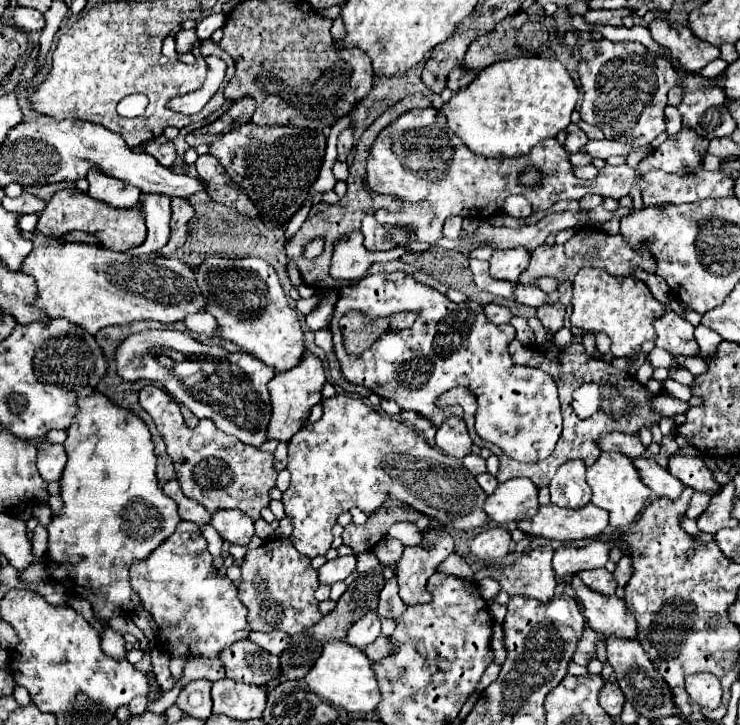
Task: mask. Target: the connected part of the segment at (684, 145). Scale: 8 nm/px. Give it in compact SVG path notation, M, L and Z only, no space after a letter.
M682 126L682 130L674 136L670 136L664 144L656 148L656 152L648 158L644 158L636 172L646 174L648 170L664 170L664 172L682 172L682 170L694 170L706 148L708 148L708 138L700 138L694 130L688 130L688 126Z

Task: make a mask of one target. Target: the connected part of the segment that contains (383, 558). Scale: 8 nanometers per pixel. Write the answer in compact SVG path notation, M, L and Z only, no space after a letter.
M384 538L382 542L378 542L372 552L376 554L376 558L384 564L390 566L396 572L396 560L400 560L400 542L394 538Z

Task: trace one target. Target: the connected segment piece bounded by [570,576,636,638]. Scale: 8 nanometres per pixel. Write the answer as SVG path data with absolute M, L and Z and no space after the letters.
M578 576L572 578L572 588L582 606L582 614L590 628L602 636L616 638L636 638L636 620L634 614L626 608L624 600L618 596L604 596L590 590L580 582Z

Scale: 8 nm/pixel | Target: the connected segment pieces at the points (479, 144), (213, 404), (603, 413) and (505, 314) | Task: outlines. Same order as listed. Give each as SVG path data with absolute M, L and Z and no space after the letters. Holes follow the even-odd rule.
M514 58L484 68L464 90L456 92L442 112L464 144L484 156L522 156L570 124L578 88L558 60Z
M144 330L138 334L132 334L124 338L118 348L116 348L116 370L118 376L126 382L136 382L136 380L150 380L150 382L160 382L166 392L170 392L178 402L188 406L196 418L210 418L224 430L226 434L236 436L238 440L250 444L250 446L260 446L268 440L268 422L272 416L272 406L270 406L270 394L266 384L272 380L274 370L272 366L264 364L252 354L244 352L228 352L222 346L208 346L198 342L186 332L180 330ZM160 358L170 358L174 362L186 362L186 366L192 366L192 374L188 376L178 376L174 368L166 368Z
M514 340L510 344L510 354L512 354L514 362L544 370L546 374L550 374L554 378L554 382L558 386L562 416L564 416L564 430L562 430L560 440L556 444L556 450L546 460L536 462L536 464L520 464L520 462L505 455L498 446L482 440L474 428L477 410L476 396L468 388L454 388L436 400L436 406L442 408L442 406L446 406L446 400L455 399L456 404L463 409L463 419L466 420L466 426L468 426L468 432L470 432L474 444L478 444L481 448L490 448L492 453L498 456L499 460L502 460L502 472L496 474L498 482L506 482L510 478L518 478L524 474L536 484L536 488L544 488L544 486L548 486L548 482L556 474L558 466L564 464L566 460L580 458L580 460L584 460L586 466L592 466L592 462L596 462L596 458L602 454L598 444L596 444L600 436L610 434L610 432L636 434L642 426L650 426L652 422L660 420L660 416L650 410L652 394L648 392L648 388L638 384L630 374L618 372L614 366L606 364L604 360L596 360L596 358L588 356L582 342L572 342L568 348L564 348L560 354L560 362L552 362L552 360L544 358L544 354L538 348L524 346L518 340Z
M490 302L490 304L484 304L482 308L484 308L484 314L486 314L494 324L508 324L510 318L512 318L512 312L510 312L508 308L500 306L500 304Z

